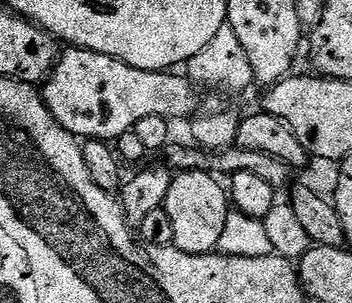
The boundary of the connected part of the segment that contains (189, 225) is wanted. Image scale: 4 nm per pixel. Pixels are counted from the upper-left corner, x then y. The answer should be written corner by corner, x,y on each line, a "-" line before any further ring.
211,171
180,172
172,181
163,210
174,226
174,247
180,252
206,256
219,249
228,221
230,196
225,185
223,188
215,178

